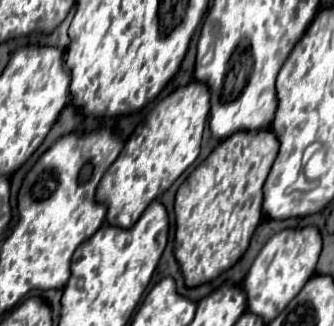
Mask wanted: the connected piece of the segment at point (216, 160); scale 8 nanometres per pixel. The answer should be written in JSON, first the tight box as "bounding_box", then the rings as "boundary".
{"bounding_box":[174,130,280,288],"boundary":[[[270,130],[236,132],[224,142],[220,142],[220,146],[180,186],[176,194],[176,206],[174,206],[174,212],[176,212],[174,256],[180,264],[180,270],[184,274],[188,288],[196,288],[210,280],[216,280],[222,272],[230,270],[248,250],[250,238],[262,220],[262,186],[276,160],[278,146],[280,144],[274,132]]]}

